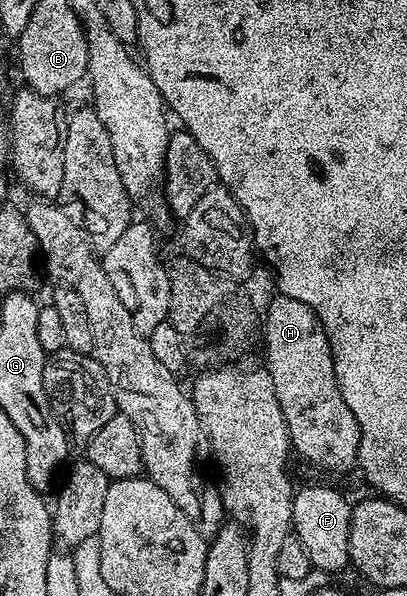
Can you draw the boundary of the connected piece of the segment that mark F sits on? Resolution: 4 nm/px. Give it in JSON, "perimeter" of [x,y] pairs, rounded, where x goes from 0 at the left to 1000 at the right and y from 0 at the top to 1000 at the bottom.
{"perimeter":[[[747,815],[725,824],[717,832],[717,888],[722,901],[752,919],[769,951],[779,958],[799,956],[816,963],[823,956],[857,955],[865,933],[865,851],[816,815]]]}

